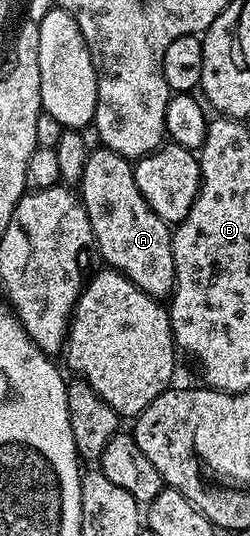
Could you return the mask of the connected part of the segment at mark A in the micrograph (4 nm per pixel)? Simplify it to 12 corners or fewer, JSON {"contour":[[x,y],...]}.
{"contour":[[94,146],[79,198],[108,266],[161,301],[173,232],[133,163]]}

